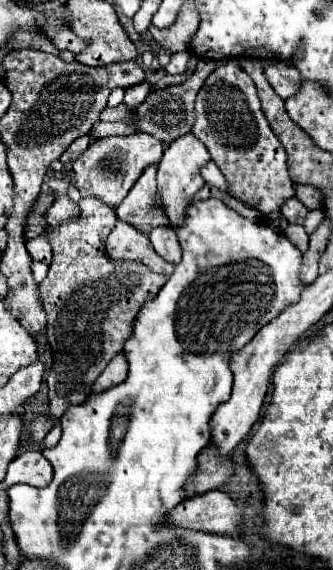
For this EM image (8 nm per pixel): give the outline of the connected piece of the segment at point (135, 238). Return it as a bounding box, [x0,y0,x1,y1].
[106,222,174,274]

